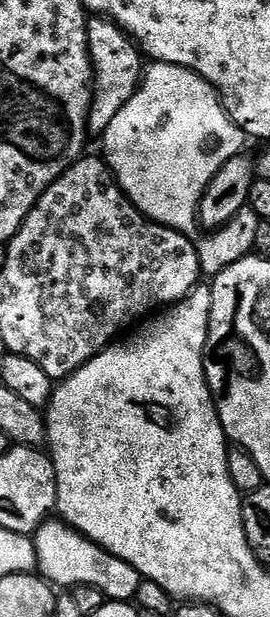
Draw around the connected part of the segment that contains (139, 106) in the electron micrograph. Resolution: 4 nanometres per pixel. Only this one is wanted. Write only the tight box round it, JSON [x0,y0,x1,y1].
[101,63,244,234]

